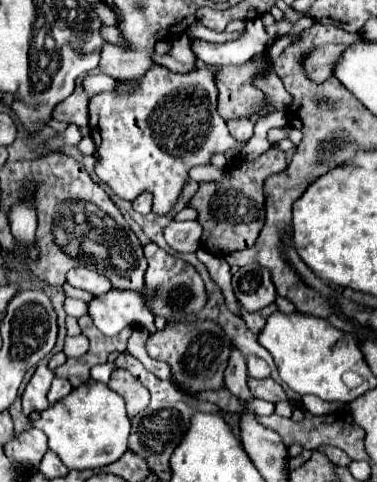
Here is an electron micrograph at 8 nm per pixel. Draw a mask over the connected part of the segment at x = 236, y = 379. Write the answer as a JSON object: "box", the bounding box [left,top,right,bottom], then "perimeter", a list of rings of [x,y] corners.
{"box":[224,344,252,400],"perimeter":[[[232,344],[230,346],[232,352],[230,352],[230,360],[228,360],[228,366],[226,366],[226,372],[224,372],[224,384],[226,388],[238,396],[238,398],[244,398],[244,400],[250,400],[252,394],[246,386],[248,382],[248,372],[246,372],[246,360],[242,356],[242,352]]]}

